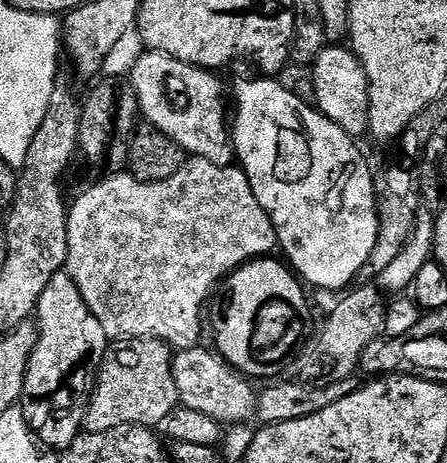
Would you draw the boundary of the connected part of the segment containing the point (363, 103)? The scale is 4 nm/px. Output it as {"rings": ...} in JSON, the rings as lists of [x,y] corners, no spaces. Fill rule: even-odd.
{"rings":[[[326,47],[311,66],[311,80],[316,97],[316,108],[331,125],[339,126],[344,133],[357,139],[369,131],[369,84],[361,60],[353,54],[352,48]]]}

